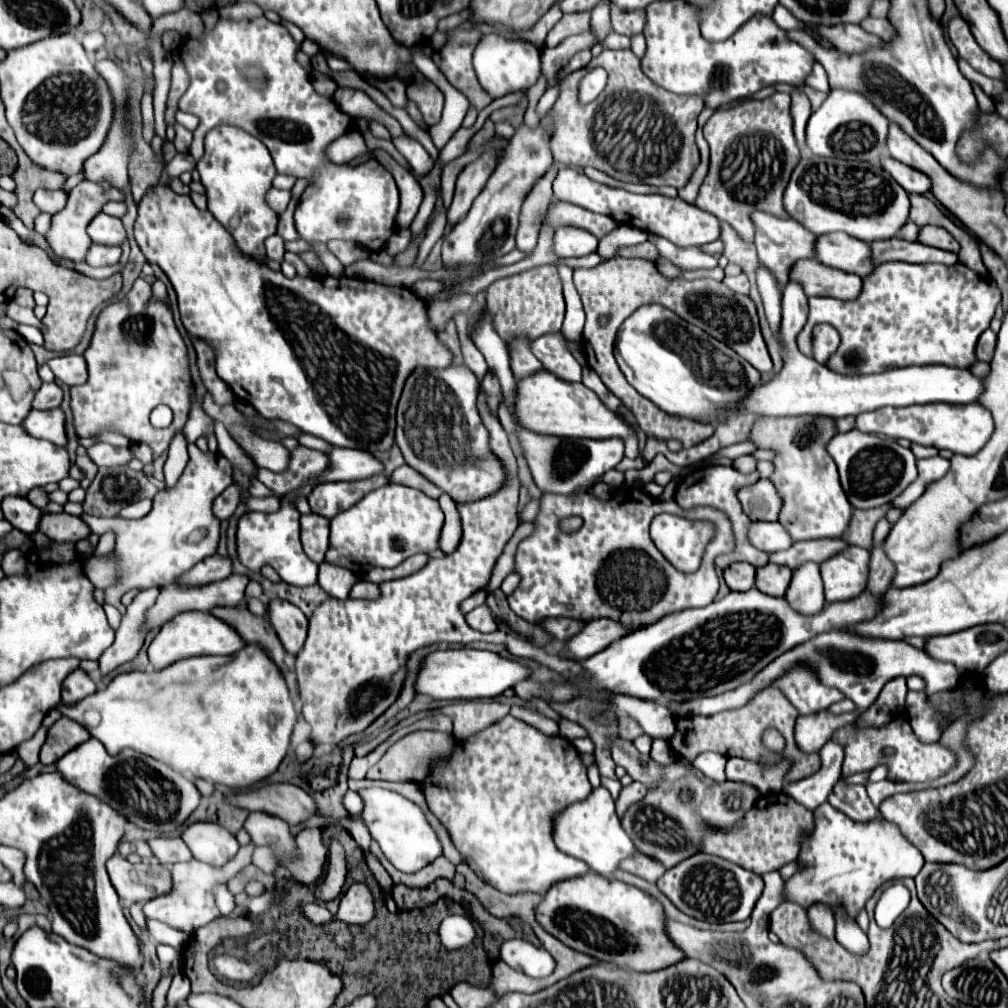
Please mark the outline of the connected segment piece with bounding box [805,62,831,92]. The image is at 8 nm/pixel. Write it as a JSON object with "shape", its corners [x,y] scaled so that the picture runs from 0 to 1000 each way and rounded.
{"shape":[[[813,62],[807,65],[807,71],[801,75],[799,83],[809,87],[809,89],[814,89],[814,91],[822,91],[824,89],[822,87],[822,79],[820,79],[820,71],[816,69],[816,65]]]}

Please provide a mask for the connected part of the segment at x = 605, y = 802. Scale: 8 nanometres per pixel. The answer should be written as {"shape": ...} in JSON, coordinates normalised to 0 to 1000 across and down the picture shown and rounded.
{"shape":[[[598,780],[590,782],[582,794],[566,798],[559,804],[559,808],[551,812],[549,833],[555,843],[564,849],[570,849],[572,853],[578,853],[588,865],[600,871],[608,871],[608,867],[614,863],[614,857],[634,845],[630,837],[626,837],[626,831],[622,831],[622,825],[618,823],[610,808],[610,796],[604,784]]]}

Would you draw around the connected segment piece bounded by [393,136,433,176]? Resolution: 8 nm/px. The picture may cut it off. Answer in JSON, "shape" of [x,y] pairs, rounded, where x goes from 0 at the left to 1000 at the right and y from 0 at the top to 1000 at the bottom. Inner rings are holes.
{"shape":[[[396,135],[396,137],[390,137],[390,143],[402,155],[402,159],[408,163],[412,175],[424,173],[430,167],[428,155],[422,151],[422,147],[414,139],[410,139],[406,135]]]}

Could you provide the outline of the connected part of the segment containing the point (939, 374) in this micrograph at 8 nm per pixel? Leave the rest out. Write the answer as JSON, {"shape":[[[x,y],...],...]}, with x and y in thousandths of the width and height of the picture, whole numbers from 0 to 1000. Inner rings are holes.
{"shape":[[[783,278],[777,286],[777,319],[775,319],[775,335],[777,335],[777,367],[761,381],[751,383],[741,397],[735,399],[737,411],[749,409],[755,413],[822,413],[826,417],[838,413],[850,413],[862,407],[872,407],[876,403],[906,403],[906,401],[924,401],[924,399],[939,399],[939,401],[963,401],[969,399],[977,387],[973,375],[969,375],[963,367],[943,365],[943,363],[904,363],[904,365],[886,365],[874,371],[864,373],[836,373],[820,363],[811,361],[807,355],[797,353],[789,341],[791,331],[799,323],[801,317],[801,294],[793,280]]]}

